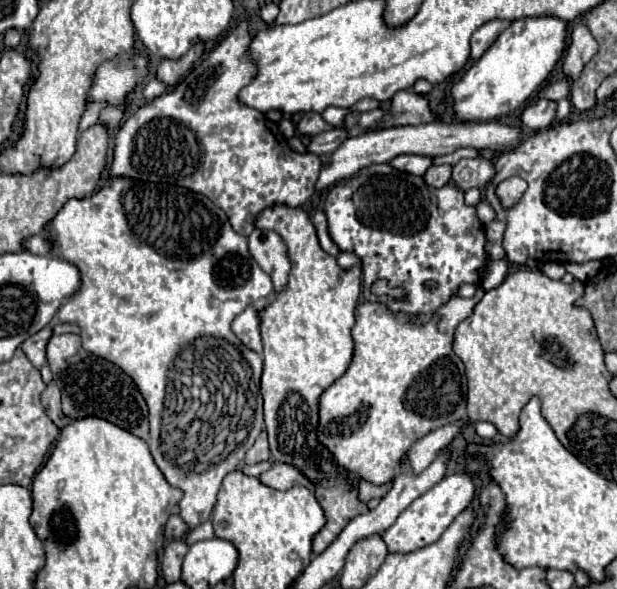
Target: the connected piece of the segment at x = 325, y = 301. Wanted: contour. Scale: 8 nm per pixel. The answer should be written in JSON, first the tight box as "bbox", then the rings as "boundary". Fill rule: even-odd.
{"bbox":[256,204,368,554],"boundary":[[[282,204],[270,206],[256,218],[256,226],[274,230],[282,236],[282,240],[288,246],[288,258],[292,264],[286,290],[276,292],[276,300],[258,310],[260,334],[264,342],[264,372],[260,380],[260,392],[264,398],[264,422],[266,422],[270,452],[274,460],[294,464],[300,470],[305,468],[306,470],[302,470],[303,473],[316,485],[316,500],[326,516],[326,526],[318,534],[314,534],[314,542],[312,542],[312,554],[320,554],[354,516],[368,512],[368,506],[358,499],[358,489],[342,477],[339,480],[337,467],[332,464],[330,452],[316,440],[318,398],[336,378],[340,378],[346,372],[352,360],[354,342],[350,330],[354,326],[354,308],[360,296],[362,270],[358,266],[352,266],[350,270],[342,270],[336,258],[320,248],[314,224],[310,222],[308,214],[302,208],[290,208]]]}

